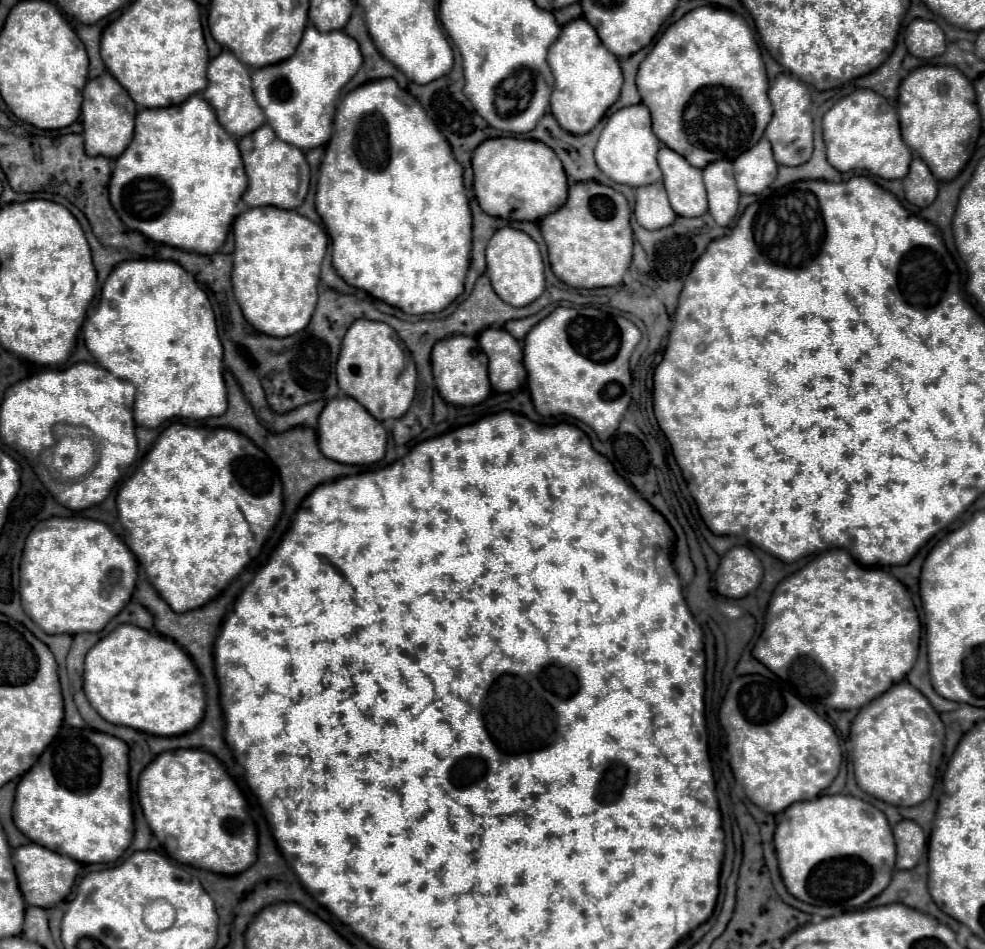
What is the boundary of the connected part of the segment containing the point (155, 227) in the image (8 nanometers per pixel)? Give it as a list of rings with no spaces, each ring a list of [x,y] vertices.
[[[193,95],[177,107],[137,113],[135,137],[115,161],[109,195],[129,229],[163,245],[213,255],[227,239],[247,183],[235,137],[219,125],[213,107]]]

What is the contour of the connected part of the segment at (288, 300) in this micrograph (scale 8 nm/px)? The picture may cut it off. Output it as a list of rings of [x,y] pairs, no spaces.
[[[253,207],[237,217],[233,225],[233,235],[235,250],[231,281],[233,293],[241,305],[245,319],[257,331],[271,337],[289,337],[303,331],[309,325],[309,319],[317,305],[319,269],[327,251],[325,231],[297,211],[285,211],[277,207]]]

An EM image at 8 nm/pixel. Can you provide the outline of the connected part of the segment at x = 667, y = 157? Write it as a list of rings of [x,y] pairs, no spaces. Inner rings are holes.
[[[661,147],[657,159],[673,211],[681,217],[703,215],[707,211],[707,195],[701,179],[703,171],[685,163],[685,157],[669,151],[669,147]]]

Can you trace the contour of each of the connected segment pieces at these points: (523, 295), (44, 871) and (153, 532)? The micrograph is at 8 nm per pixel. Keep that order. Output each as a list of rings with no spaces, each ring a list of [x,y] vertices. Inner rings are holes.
[[[503,227],[491,237],[487,245],[487,275],[493,291],[497,291],[497,295],[513,307],[525,307],[545,291],[543,259],[537,243],[527,233],[511,227]]]
[[[29,843],[23,847],[17,847],[13,853],[13,867],[19,879],[19,887],[23,893],[23,899],[27,905],[37,905],[37,907],[53,907],[59,901],[63,901],[75,883],[79,863],[69,859],[67,855],[59,855],[47,847],[41,847],[37,843]]]
[[[169,425],[141,467],[117,491],[119,533],[145,569],[151,585],[175,613],[213,601],[231,579],[259,555],[269,531],[283,511],[281,479],[263,449],[233,429]]]

